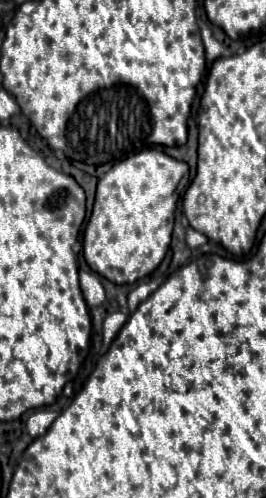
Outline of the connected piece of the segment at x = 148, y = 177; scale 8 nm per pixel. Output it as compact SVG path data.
M144 149L98 179L96 201L84 229L84 259L88 267L112 283L134 283L152 273L164 259L176 209L176 187L188 171L184 161L176 161L158 149Z

